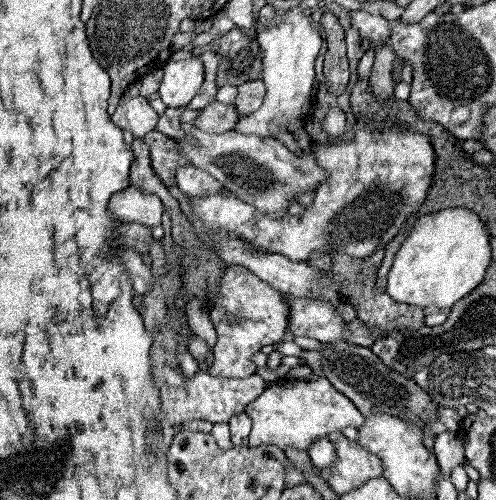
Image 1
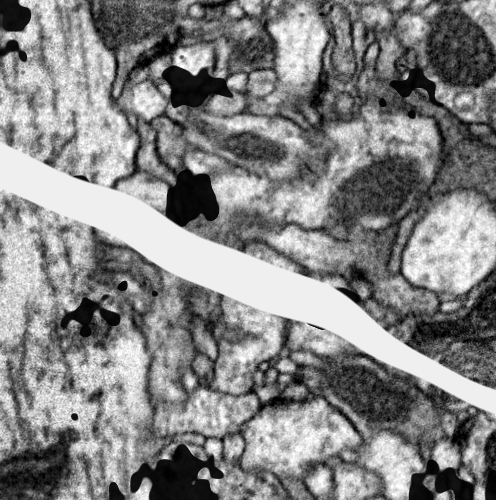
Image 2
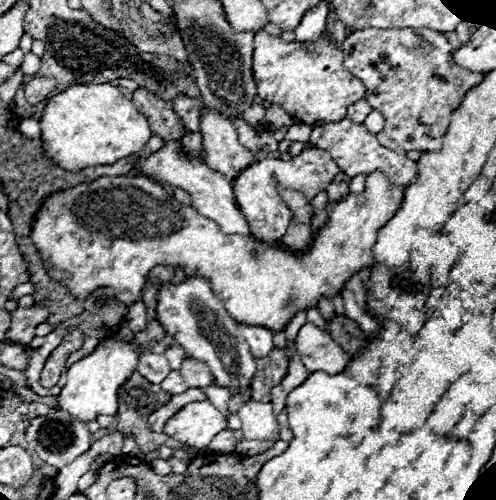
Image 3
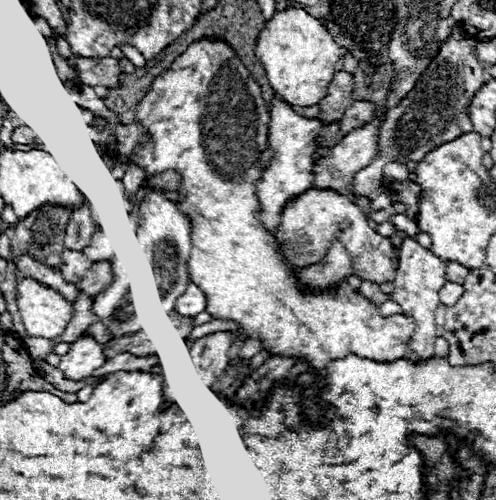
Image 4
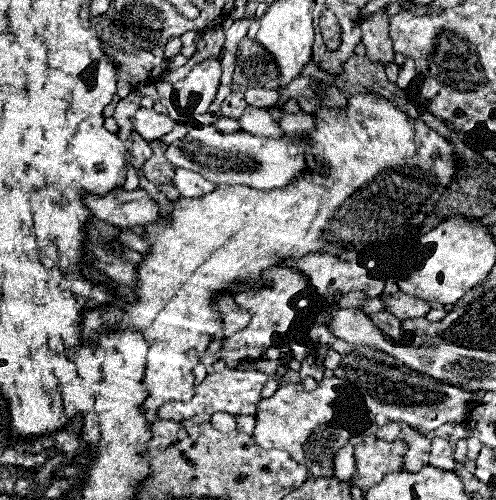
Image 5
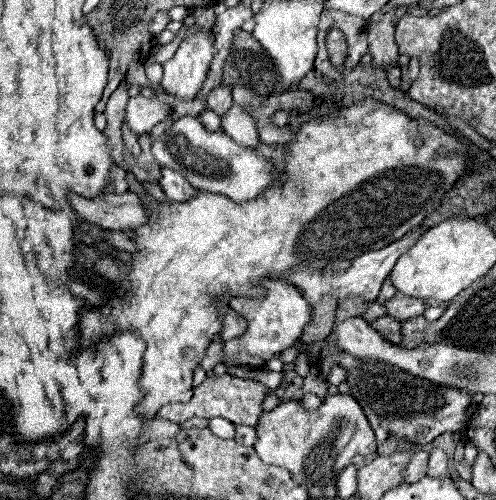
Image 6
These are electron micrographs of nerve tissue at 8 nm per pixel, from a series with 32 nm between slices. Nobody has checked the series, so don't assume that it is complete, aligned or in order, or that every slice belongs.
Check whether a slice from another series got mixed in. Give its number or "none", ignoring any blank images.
none

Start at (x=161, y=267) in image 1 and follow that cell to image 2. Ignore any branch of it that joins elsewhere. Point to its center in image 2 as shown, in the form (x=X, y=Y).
(x=151, y=272)

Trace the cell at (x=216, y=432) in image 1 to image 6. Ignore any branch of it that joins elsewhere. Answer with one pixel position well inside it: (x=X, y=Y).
(x=221, y=427)

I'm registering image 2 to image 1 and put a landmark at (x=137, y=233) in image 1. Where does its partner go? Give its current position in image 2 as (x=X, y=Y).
(x=130, y=259)

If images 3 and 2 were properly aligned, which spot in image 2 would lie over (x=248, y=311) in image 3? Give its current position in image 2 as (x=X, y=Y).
(x=224, y=177)

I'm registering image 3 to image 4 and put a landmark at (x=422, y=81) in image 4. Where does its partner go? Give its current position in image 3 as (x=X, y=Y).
(x=188, y=44)

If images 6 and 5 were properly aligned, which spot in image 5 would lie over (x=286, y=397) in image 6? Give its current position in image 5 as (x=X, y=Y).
(x=283, y=382)

